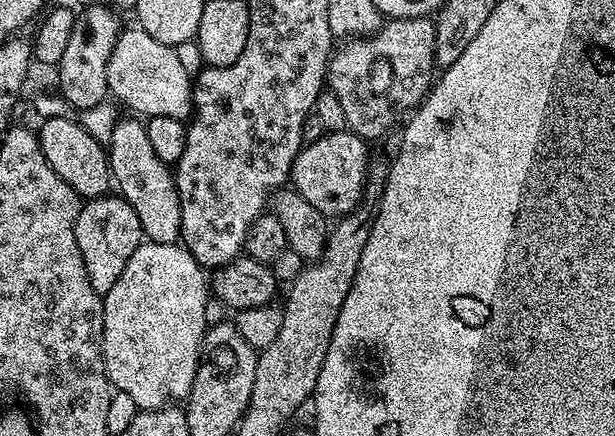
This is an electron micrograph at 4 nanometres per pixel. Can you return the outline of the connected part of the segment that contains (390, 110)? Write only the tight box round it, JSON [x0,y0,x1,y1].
[326,17,436,140]

